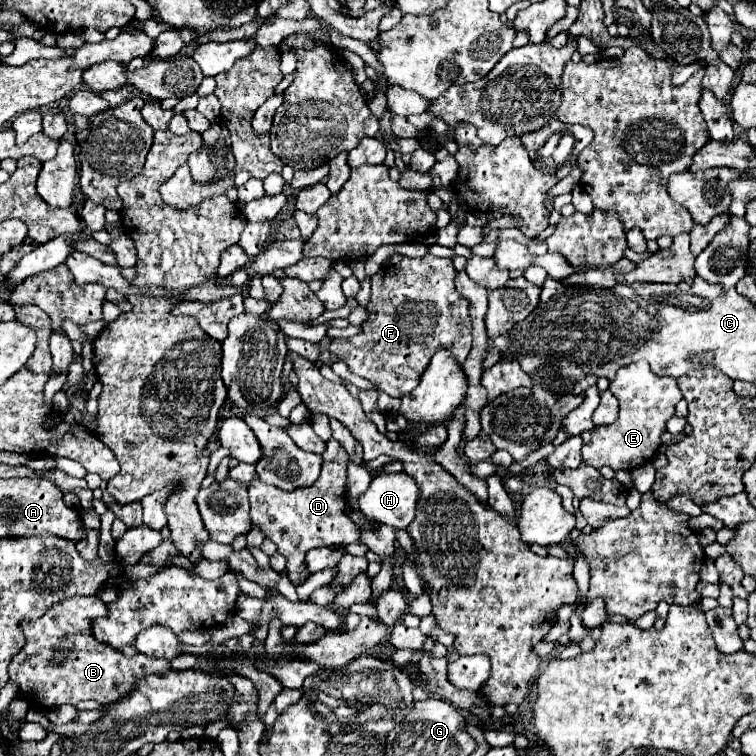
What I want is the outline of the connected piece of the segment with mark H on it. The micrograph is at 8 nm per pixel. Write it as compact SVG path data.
M387 472L373 478L369 490L359 498L365 516L395 528L407 528L415 518L421 490L405 472Z

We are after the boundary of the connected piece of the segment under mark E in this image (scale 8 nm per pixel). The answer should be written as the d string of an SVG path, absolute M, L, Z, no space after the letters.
M645 360L619 368L609 390L617 394L619 418L609 426L595 426L593 430L581 432L583 462L593 468L609 466L613 470L633 470L657 456L663 444L661 436L667 430L665 424L675 414L675 406L683 396L675 378L655 376Z

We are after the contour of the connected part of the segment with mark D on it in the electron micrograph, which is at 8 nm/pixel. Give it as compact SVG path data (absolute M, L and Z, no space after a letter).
M331 438L321 458L323 458L323 468L313 486L301 486L297 490L287 492L277 486L263 484L259 478L247 484L251 502L251 520L255 526L261 528L265 538L277 544L277 552L287 558L287 576L293 584L299 584L309 576L305 568L305 554L311 548L361 542L361 530L347 516L347 502L345 502L349 456L343 450L343 446Z

